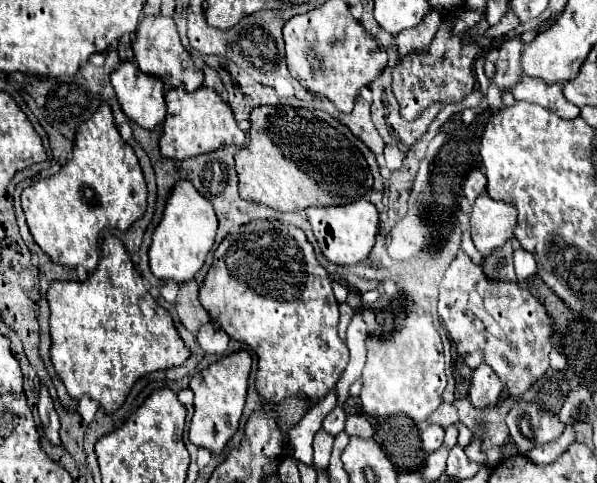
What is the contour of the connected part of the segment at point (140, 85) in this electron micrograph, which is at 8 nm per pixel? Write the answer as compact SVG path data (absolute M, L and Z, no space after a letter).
M124 61L110 75L110 81L128 119L144 129L156 129L164 123L164 83L158 77L140 73L138 65Z

